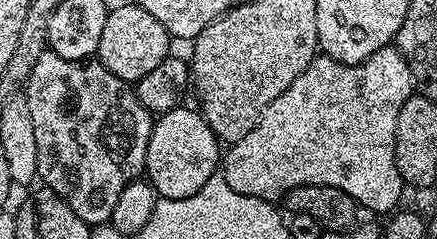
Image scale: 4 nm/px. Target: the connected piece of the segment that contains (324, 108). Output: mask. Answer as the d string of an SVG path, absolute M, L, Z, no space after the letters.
M396 47L375 51L358 65L344 65L324 55L313 58L313 62L263 111L263 115L243 135L243 139L232 142L223 153L223 176L226 183L239 195L251 195L255 199L280 202L287 191L304 185L339 187L362 210L389 215L401 201L403 182L399 167L395 163L395 123L399 123L399 111L403 103L414 96L415 82L407 59Z

